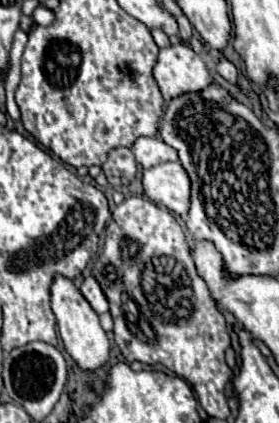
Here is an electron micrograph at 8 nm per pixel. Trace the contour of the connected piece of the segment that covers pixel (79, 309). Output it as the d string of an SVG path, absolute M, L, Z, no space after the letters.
M55 277L55 283L51 285L51 307L57 317L59 335L63 339L65 351L71 355L75 365L81 371L97 371L109 361L109 339L99 325L97 313L91 309L91 305L85 301L85 297L77 291L73 281L65 277Z

